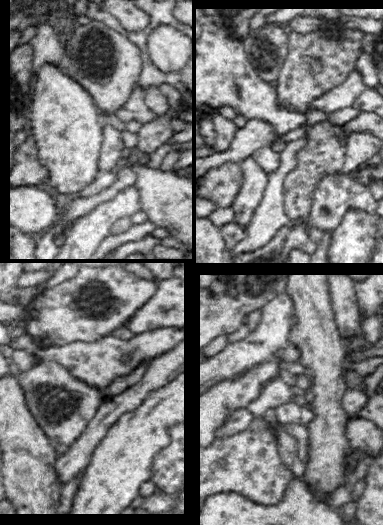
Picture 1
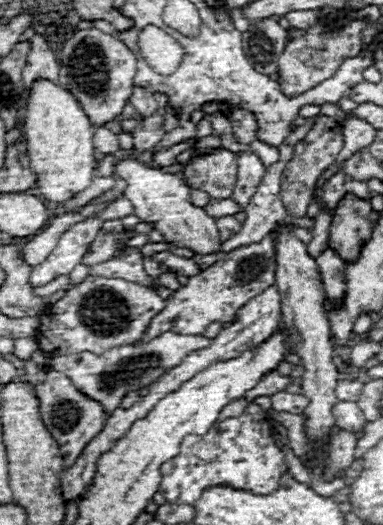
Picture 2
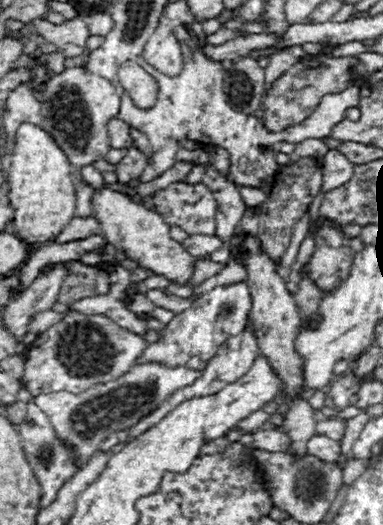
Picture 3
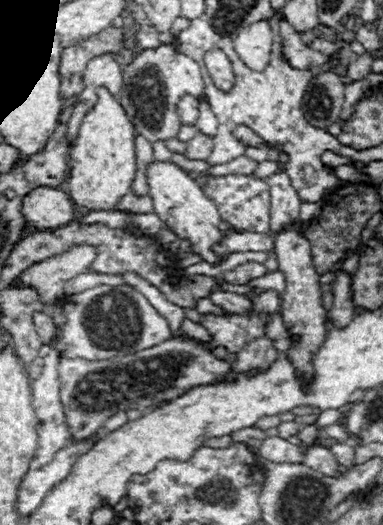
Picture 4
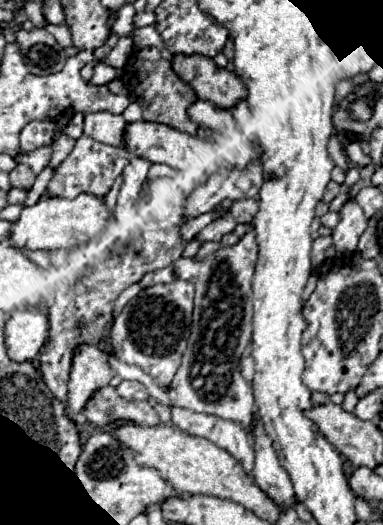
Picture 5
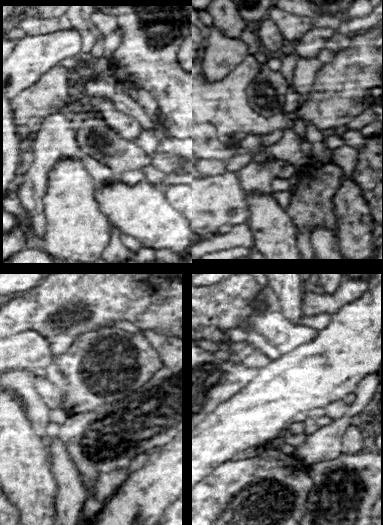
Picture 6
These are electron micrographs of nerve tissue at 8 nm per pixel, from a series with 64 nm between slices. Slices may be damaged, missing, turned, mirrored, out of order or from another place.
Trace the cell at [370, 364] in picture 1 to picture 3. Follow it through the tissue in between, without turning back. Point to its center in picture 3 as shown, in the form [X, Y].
[349, 385]

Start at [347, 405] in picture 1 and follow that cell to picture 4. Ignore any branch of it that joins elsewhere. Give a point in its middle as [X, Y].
[344, 455]

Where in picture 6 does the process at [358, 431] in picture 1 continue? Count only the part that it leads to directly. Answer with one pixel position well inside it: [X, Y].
[352, 443]

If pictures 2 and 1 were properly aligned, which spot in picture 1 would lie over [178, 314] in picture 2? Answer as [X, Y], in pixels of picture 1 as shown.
[170, 303]

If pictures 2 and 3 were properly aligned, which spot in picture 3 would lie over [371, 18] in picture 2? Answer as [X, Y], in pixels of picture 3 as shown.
[351, 56]

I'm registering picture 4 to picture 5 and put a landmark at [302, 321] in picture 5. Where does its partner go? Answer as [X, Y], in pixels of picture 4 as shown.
[184, 450]

